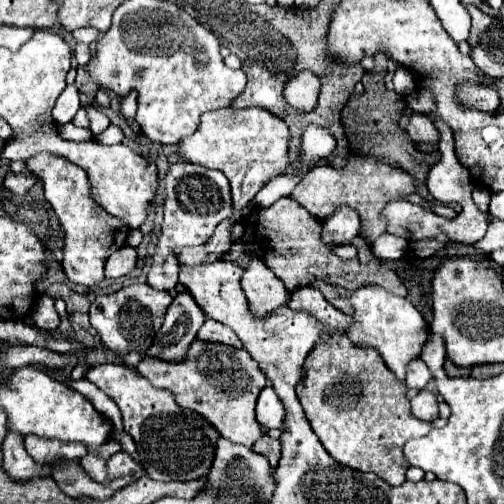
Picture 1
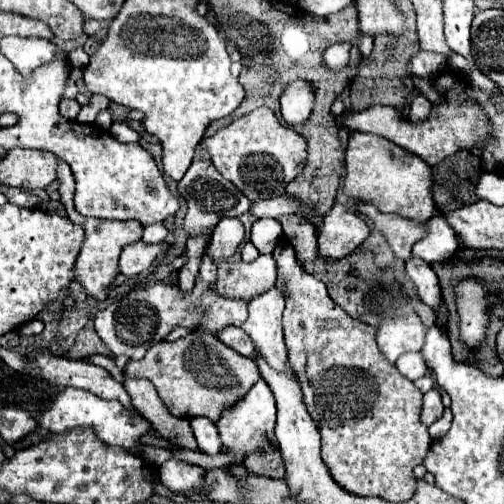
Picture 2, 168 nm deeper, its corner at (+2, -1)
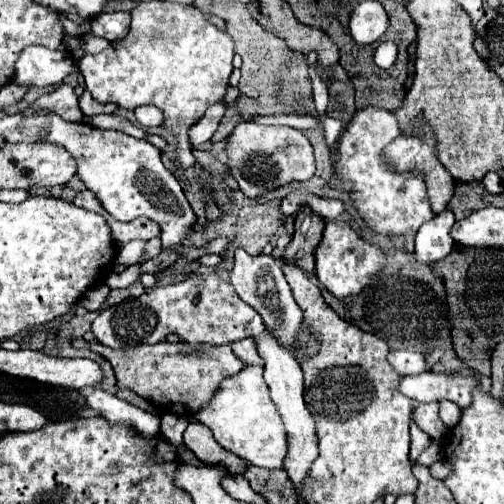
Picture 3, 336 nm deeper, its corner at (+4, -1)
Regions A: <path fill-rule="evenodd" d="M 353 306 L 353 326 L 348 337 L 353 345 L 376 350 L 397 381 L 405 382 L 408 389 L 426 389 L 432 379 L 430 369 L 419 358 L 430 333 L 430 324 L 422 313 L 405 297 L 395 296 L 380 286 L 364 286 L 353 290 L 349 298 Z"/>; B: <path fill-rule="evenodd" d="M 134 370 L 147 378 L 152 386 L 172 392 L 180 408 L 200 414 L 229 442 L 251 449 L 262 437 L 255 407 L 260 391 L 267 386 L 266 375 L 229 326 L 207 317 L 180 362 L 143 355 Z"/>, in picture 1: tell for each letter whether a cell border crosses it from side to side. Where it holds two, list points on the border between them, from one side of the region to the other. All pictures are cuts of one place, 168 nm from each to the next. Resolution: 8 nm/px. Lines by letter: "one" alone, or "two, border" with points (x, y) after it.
A: two, border (418, 357), (414, 357), (406, 366), (405, 381)
B: two, border (197, 338), (218, 341), (233, 347), (243, 347)

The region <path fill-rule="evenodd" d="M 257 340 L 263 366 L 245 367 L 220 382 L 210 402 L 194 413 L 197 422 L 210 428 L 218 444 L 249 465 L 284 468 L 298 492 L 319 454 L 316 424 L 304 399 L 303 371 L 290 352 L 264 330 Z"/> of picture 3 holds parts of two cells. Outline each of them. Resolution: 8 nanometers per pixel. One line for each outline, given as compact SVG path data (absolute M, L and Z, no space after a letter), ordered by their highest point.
M264 330L259 337L255 338L259 355L264 360L263 376L270 390L270 397L275 403L276 412L282 418L286 433L287 452L283 468L286 470L292 486L298 492L319 454L316 424L304 399L303 371L294 356L277 343L276 338L272 338L270 331Z
M263 366L245 367L220 382L210 402L194 413L197 422L210 428L218 444L249 465L266 469L283 468L287 439L282 418L278 416L263 376Z

